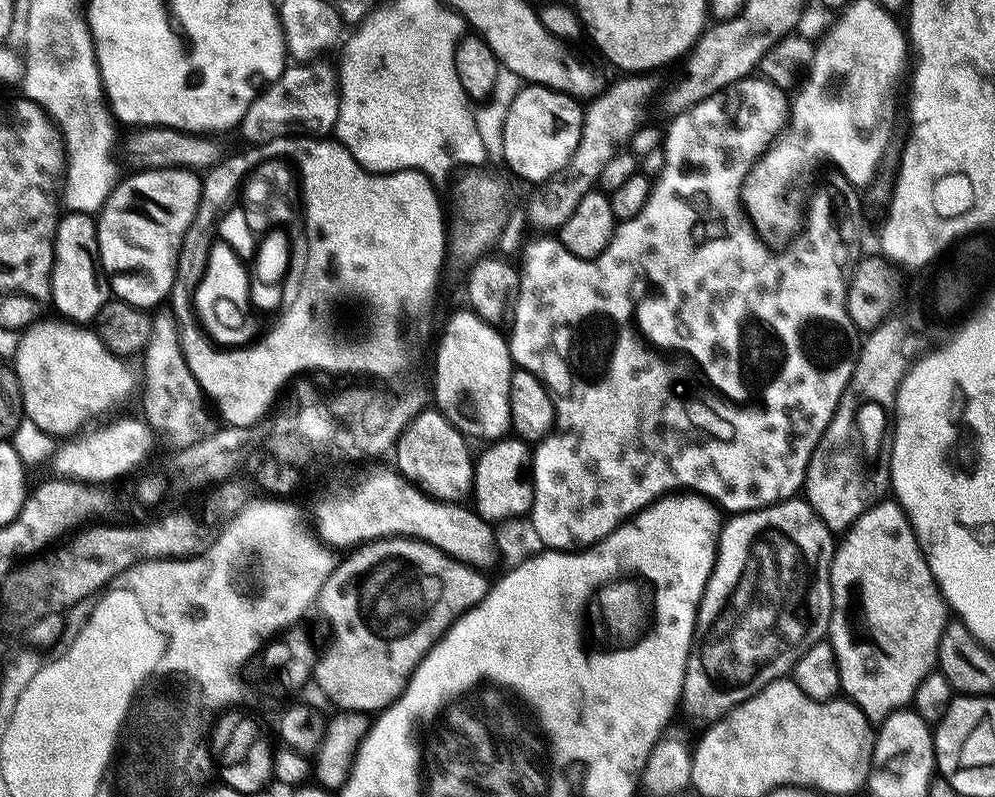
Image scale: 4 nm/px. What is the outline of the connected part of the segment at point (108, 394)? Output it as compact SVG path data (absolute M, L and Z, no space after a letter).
M63 318L56 320L37 319L19 333L14 353L14 371L24 403L24 415L38 430L42 430L50 438L72 438L81 431L80 427L91 416L98 416L108 412L115 404L120 404L132 392L132 372L127 368L121 357L109 350L105 344L96 337L91 327L73 324Z

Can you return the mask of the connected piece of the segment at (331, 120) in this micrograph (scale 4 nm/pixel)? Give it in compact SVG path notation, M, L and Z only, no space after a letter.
M296 62L285 67L284 73L254 98L254 102L248 107L238 125L238 132L248 139L249 145L264 144L268 140L277 140L279 136L297 135L324 138L335 129L340 105L338 76L333 65L331 68L328 64L320 63L324 62Z

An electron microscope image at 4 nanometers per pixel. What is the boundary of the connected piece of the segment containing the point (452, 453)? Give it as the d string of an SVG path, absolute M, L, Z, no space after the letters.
M425 410L418 413L402 430L394 449L396 456L395 471L405 481L445 502L464 502L469 499L472 490L472 470L474 452L468 449L469 441L438 410Z

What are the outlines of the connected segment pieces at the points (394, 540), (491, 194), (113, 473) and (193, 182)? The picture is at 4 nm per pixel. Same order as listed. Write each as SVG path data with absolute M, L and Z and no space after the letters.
M389 534L383 540L369 540L359 546L353 547L347 553L348 556L337 563L336 568L330 574L330 578L326 578L326 582L322 586L318 597L318 609L322 615L328 619L328 624L332 627L332 632L336 637L328 644L325 652L319 653L315 663L314 683L328 695L328 700L332 704L337 704L337 709L346 712L367 712L369 714L379 714L385 708L396 701L399 696L404 693L406 686L410 682L410 678L414 674L414 670L424 660L424 655L433 648L438 641L445 636L450 630L450 626L460 616L467 614L476 604L482 602L482 598L489 590L490 580L487 580L485 573L479 568L471 568L469 564L463 564L461 560L456 560L453 556L448 556L442 550L438 550L434 546L430 546L424 540L414 540L411 535L395 536Z
M468 170L460 180L456 205L446 220L446 256L449 261L471 266L485 255L484 252L500 236L508 220L508 192L504 180L496 172Z
M143 419L116 420L106 428L92 433L69 439L56 452L56 468L61 477L83 481L91 485L107 485L118 476L132 472L148 456L152 448L153 433Z
M145 168L128 175L132 176L117 183L98 213L100 267L115 299L152 310L172 295L180 247L200 205L202 180L190 168Z

